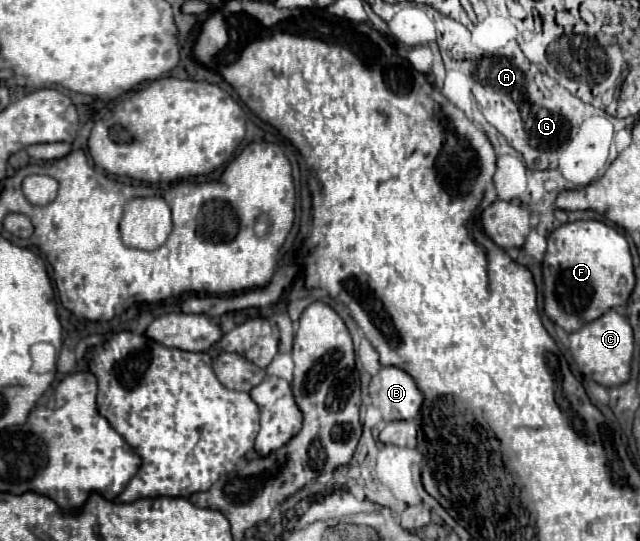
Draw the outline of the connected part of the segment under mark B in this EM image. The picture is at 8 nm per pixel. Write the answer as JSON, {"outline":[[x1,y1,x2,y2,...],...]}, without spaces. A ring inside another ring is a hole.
{"outline":[[385,366,371,378,369,396,385,422,413,420,425,402,417,382,397,366]]}

